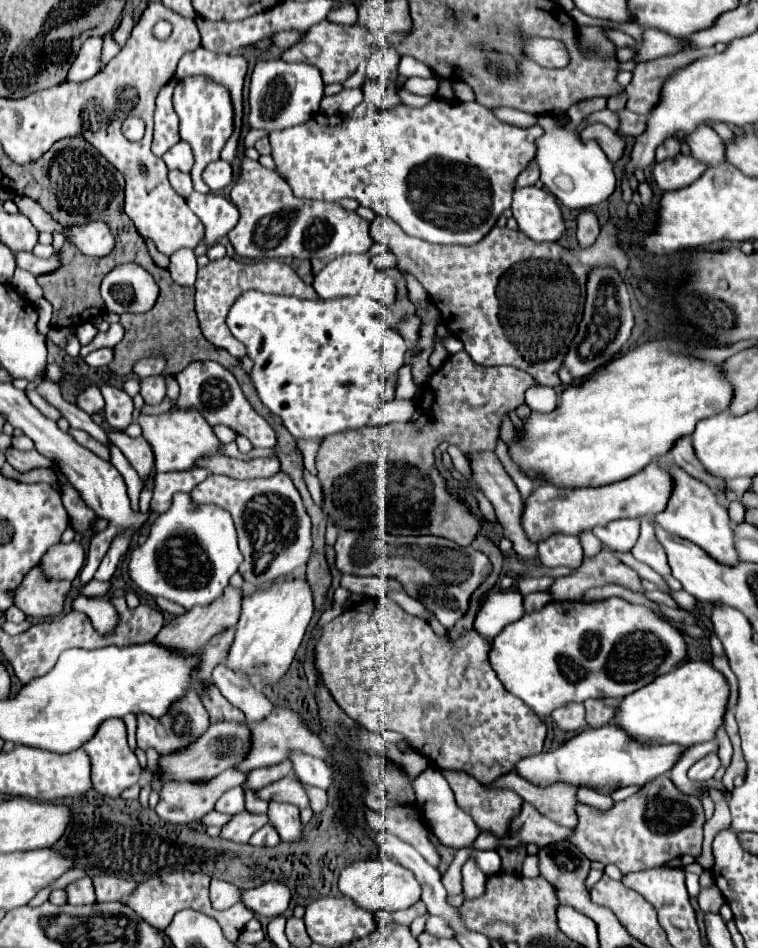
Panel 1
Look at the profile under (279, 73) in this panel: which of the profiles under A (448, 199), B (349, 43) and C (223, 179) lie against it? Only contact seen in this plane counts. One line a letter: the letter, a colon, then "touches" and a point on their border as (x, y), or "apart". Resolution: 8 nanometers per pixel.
A: touches (294, 125)
B: touches (306, 63)
C: apart

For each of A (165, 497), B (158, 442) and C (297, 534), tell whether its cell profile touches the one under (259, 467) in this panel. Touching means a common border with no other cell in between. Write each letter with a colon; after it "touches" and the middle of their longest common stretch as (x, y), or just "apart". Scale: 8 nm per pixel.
A: touches (203, 467)
B: touches (205, 455)
C: touches (243, 479)

